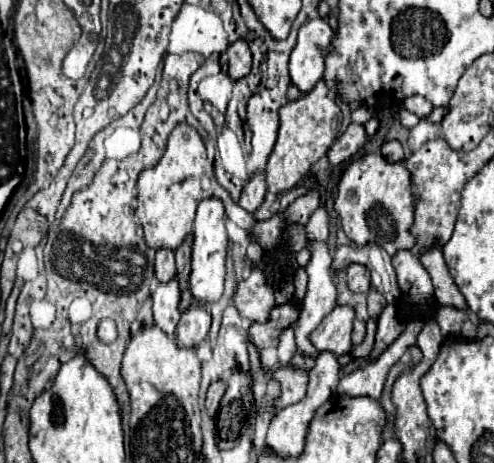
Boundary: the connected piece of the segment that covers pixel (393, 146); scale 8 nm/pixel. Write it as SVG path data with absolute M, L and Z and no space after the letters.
M397 140L385 142L385 144L381 146L381 156L383 156L387 162L401 162L401 160L403 160L403 146L401 146Z

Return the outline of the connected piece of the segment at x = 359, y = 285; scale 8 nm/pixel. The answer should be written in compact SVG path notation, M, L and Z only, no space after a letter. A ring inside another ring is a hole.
M361 264L347 266L347 284L351 292L367 292L369 290L369 272Z

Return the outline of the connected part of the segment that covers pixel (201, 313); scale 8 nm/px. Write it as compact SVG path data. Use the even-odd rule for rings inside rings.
M191 302L191 308L181 314L181 320L177 324L177 344L183 348L197 348L199 342L207 338L211 326L211 314L207 310L207 304Z

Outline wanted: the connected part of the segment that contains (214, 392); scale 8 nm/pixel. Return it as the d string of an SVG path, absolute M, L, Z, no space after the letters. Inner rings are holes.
M221 380L211 382L211 386L209 386L209 390L207 390L207 400L205 400L205 408L207 408L209 416L215 416L223 392L225 392L225 384L223 384Z

